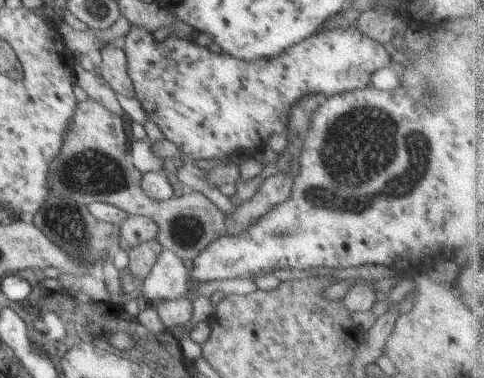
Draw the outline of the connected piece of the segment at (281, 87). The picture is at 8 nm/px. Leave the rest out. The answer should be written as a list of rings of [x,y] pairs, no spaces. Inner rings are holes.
[[[133,25],[131,26],[128,34],[125,36],[124,40],[121,41],[121,46],[125,51],[127,57],[127,72],[129,78],[132,80],[133,86],[135,87],[135,92],[137,93],[137,99],[142,104],[142,107],[148,116],[148,119],[162,131],[165,138],[171,141],[173,145],[176,145],[185,159],[190,159],[192,161],[198,161],[198,159],[215,159],[216,161],[227,160],[230,155],[237,154],[239,157],[248,157],[256,155],[257,152],[261,151],[268,144],[268,139],[270,135],[275,133],[287,134],[287,125],[289,121],[289,115],[295,104],[302,100],[305,96],[322,96],[330,97],[338,94],[343,94],[347,91],[354,91],[357,89],[364,89],[372,85],[370,81],[370,76],[374,71],[378,69],[384,69],[384,67],[394,67],[393,58],[386,52],[384,46],[380,45],[377,41],[366,37],[363,33],[360,33],[355,25],[350,25],[342,28],[336,28],[331,30],[322,29],[312,34],[310,37],[304,39],[304,41],[299,41],[297,44],[291,45],[290,48],[285,49],[281,55],[278,54],[272,59],[266,58],[259,60],[241,60],[233,55],[226,52],[215,53],[210,51],[208,46],[200,46],[196,42],[190,41],[188,39],[181,39],[175,34],[171,34],[164,41],[155,41],[152,36],[152,32],[148,29]]]

